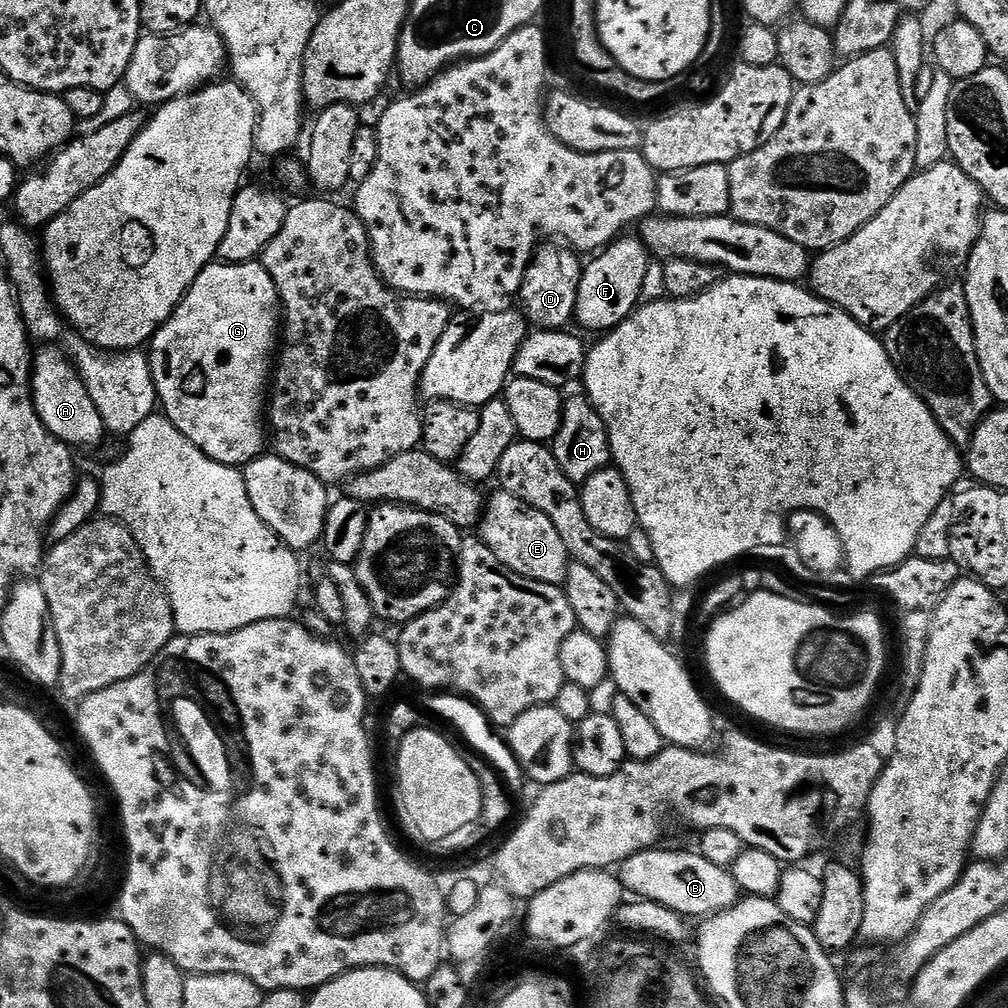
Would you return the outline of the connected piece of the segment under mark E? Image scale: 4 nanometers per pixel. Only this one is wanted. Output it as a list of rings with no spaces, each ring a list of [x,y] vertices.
[[[496,490],[492,497],[489,495],[478,525],[478,535],[494,554],[494,558],[498,558],[502,566],[510,566],[514,574],[559,585],[563,585],[568,577],[570,557],[566,542],[562,542],[554,522],[550,522],[550,518],[546,518],[542,510],[534,510],[534,506],[530,506],[519,496],[503,490]]]

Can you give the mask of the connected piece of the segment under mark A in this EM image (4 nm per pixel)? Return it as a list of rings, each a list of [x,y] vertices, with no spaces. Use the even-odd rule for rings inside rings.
[[[48,342],[35,349],[32,357],[32,404],[38,418],[42,418],[42,426],[46,426],[46,430],[50,430],[54,438],[73,450],[92,448],[95,444],[102,443],[104,436],[106,437],[103,418],[87,393],[67,351],[63,347],[56,347],[60,346]]]

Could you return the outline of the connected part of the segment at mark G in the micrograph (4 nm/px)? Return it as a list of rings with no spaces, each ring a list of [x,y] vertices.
[[[213,262],[194,278],[174,314],[152,337],[150,361],[159,407],[163,415],[214,462],[240,468],[258,459],[265,451],[266,393],[274,372],[274,353],[281,328],[280,295],[263,263]]]

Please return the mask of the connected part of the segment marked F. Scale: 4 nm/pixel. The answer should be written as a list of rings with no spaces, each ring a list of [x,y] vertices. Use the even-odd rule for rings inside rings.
[[[635,235],[627,236],[611,241],[599,255],[589,259],[592,261],[584,264],[584,273],[578,282],[578,302],[574,320],[588,332],[603,334],[612,331],[631,316],[641,303],[643,282],[650,265],[650,253],[643,241],[637,240]]]

